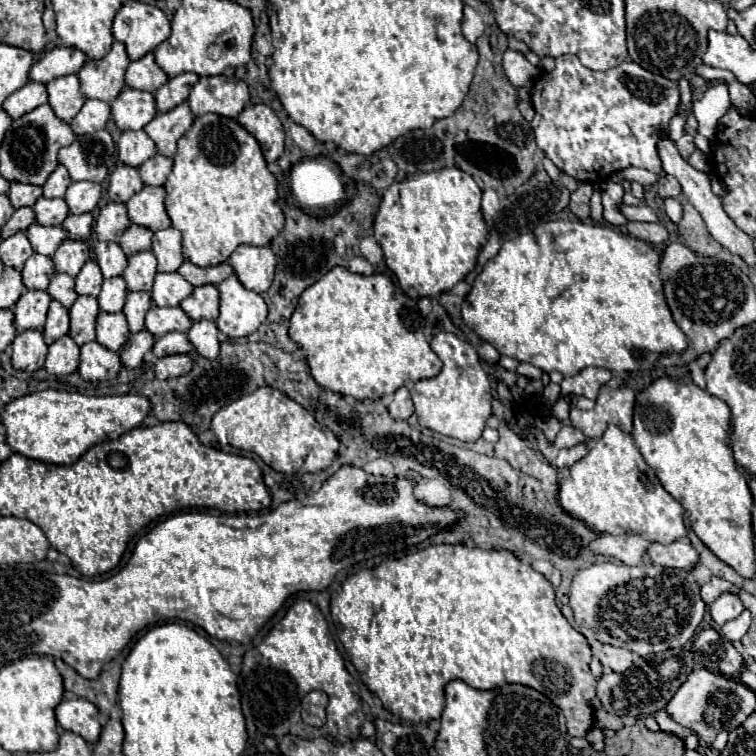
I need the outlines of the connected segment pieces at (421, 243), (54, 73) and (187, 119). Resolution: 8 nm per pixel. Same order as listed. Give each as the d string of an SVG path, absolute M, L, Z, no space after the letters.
M442 168L442 170L432 170L432 172L420 172L420 174L414 174L414 176L404 178L402 182L394 182L394 184L384 192L382 202L380 202L380 208L378 208L376 218L374 218L374 238L376 238L376 242L380 244L380 248L382 248L382 252L384 252L384 262L386 262L386 266L394 272L394 276L396 276L396 280L398 280L398 284L400 284L400 288L404 290L406 296L410 296L410 298L422 298L422 296L432 298L432 296L438 296L438 294L442 294L442 292L446 292L446 290L450 290L450 288L454 288L460 280L464 280L464 276L466 276L468 272L474 270L476 260L478 260L478 254L480 254L482 246L486 244L486 234L488 234L486 224L484 224L484 218L482 218L482 210L480 210L480 196L482 196L482 190L476 186L474 178L472 178L470 174L458 170L458 168Z
M54 48L50 52L46 52L30 70L28 78L30 82L40 82L40 84L48 84L54 78L60 76L68 76L68 74L76 74L86 62L86 54L76 50L76 48Z
M182 102L180 106L172 108L170 112L156 114L152 122L144 126L144 132L154 140L158 154L162 156L174 156L176 142L182 138L182 134L192 126L194 114L190 112L190 106Z

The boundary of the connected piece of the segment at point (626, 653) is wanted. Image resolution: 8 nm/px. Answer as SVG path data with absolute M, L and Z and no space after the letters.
M600 644L594 648L602 666L608 666L614 672L624 672L632 666L632 652L624 648L614 648L610 644Z

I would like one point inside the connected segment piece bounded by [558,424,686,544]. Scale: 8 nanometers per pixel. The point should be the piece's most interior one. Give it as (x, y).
(612, 489)

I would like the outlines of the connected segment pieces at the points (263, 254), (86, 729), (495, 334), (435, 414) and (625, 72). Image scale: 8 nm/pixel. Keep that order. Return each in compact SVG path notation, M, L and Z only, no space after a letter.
M238 246L232 256L228 258L230 266L234 268L238 280L244 288L252 292L266 292L274 278L274 266L276 256L270 250L270 246Z
M84 698L62 700L56 708L56 720L64 730L80 734L86 742L98 742L102 726L98 722L98 708L92 702Z
M558 219L540 224L536 230L528 234L520 234L508 242L502 244L500 252L490 258L478 278L472 284L472 290L462 302L462 320L464 324L474 330L482 340L490 342L500 354L506 354L510 358L516 358L518 362L530 362L542 372L560 372L562 376L574 376L586 366L600 366L612 372L632 372L632 370L648 370L654 366L660 354L664 352L682 352L688 346L688 338L684 332L676 326L672 320L672 314L666 306L664 292L662 292L662 282L658 274L660 266L660 256L644 242L632 236L626 236L622 232L616 232L610 226L594 226L594 224L582 224L580 220Z
M448 332L436 334L430 342L430 348L438 354L444 366L438 376L420 380L410 390L418 424L422 428L430 428L438 434L452 436L462 442L474 442L482 436L486 420L492 414L492 408L490 408L492 388L480 364L480 358L468 342L458 340L454 334L448 334Z
M574 54L556 58L556 68L540 78L532 90L534 120L532 130L538 148L562 170L580 182L596 182L598 174L610 176L628 166L640 166L654 174L662 172L656 142L660 134L668 134L668 122L676 116L680 106L680 88L676 82L644 70L640 64L628 60L616 68L596 72L580 64Z

